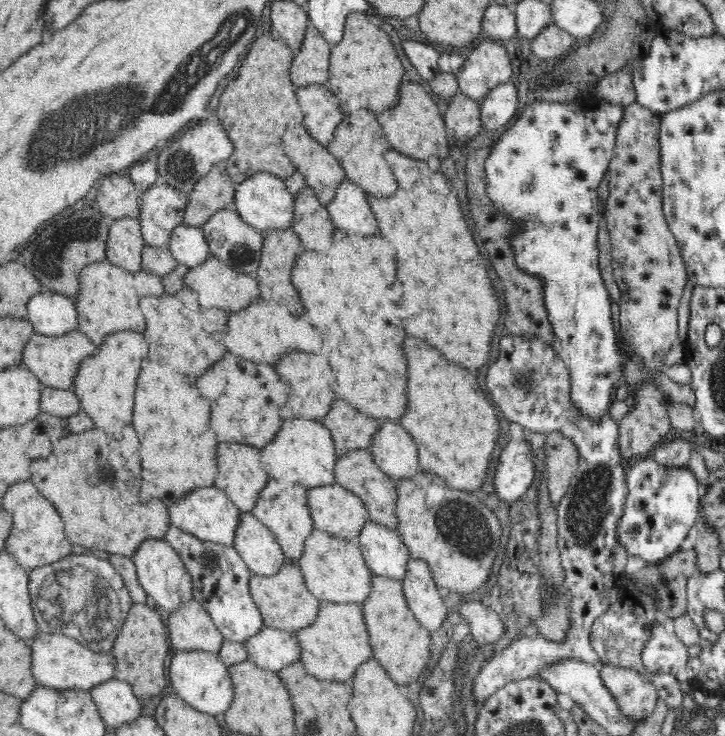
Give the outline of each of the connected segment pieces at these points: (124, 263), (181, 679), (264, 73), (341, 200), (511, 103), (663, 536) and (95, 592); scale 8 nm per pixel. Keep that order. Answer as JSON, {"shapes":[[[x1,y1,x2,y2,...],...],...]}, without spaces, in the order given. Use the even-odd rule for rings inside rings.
{"shapes":[[[122,217,112,221,109,227,106,258,119,268,136,273,142,270,142,250,145,245,139,219]],[[176,649,170,654,173,657,169,657,168,676,174,694,197,711,221,718,233,696,232,679,224,661,214,652,200,649]],[[269,32,260,35,250,44,246,60,240,66,238,76,234,78,234,82,246,82,246,84,240,88,226,88,220,98,218,112,214,114,214,119,218,118,217,121,224,127,228,138,232,141,232,156,223,162,223,167,236,184,240,184,241,181,260,171,272,173,283,181,297,171,294,163,282,151,280,144,281,136,284,136,287,129,304,126,304,112,300,112,300,106,296,104,296,92,294,92,296,87,292,84,288,74,293,64,294,51,282,38,273,38]],[[347,179,337,185,332,200,325,205,335,228,360,236,376,232,376,218,372,216,367,195,358,184]],[[511,80,499,84,477,104,482,128,496,130,510,124,518,112,518,92]],[[642,459,636,464,627,466,626,475,628,496,625,497,624,512,616,524,616,542,623,550,636,554,650,565,662,563,666,556,678,550,682,540,699,522,704,491,698,484,698,479,694,477,694,471,689,467,662,467,654,459]],[[68,554,28,573,32,612,39,632,71,636,97,653,110,653,133,600,118,571,105,557]]]}

